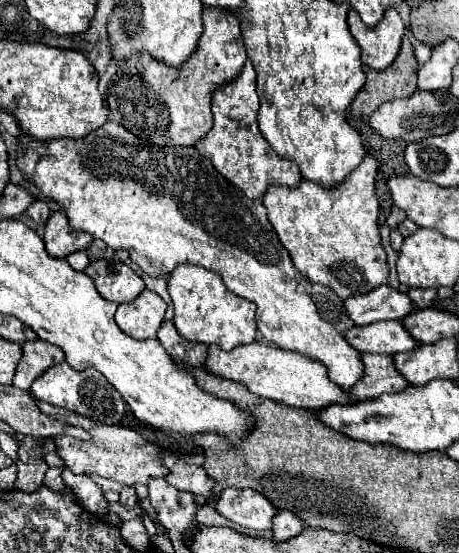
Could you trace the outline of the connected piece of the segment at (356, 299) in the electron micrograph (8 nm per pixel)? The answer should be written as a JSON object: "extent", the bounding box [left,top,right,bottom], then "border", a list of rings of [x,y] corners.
{"extent":[343,284,413,326],"border":[[[387,284],[373,288],[363,296],[349,296],[343,300],[343,304],[347,308],[347,316],[357,326],[379,320],[403,320],[413,310],[409,296]]]}

